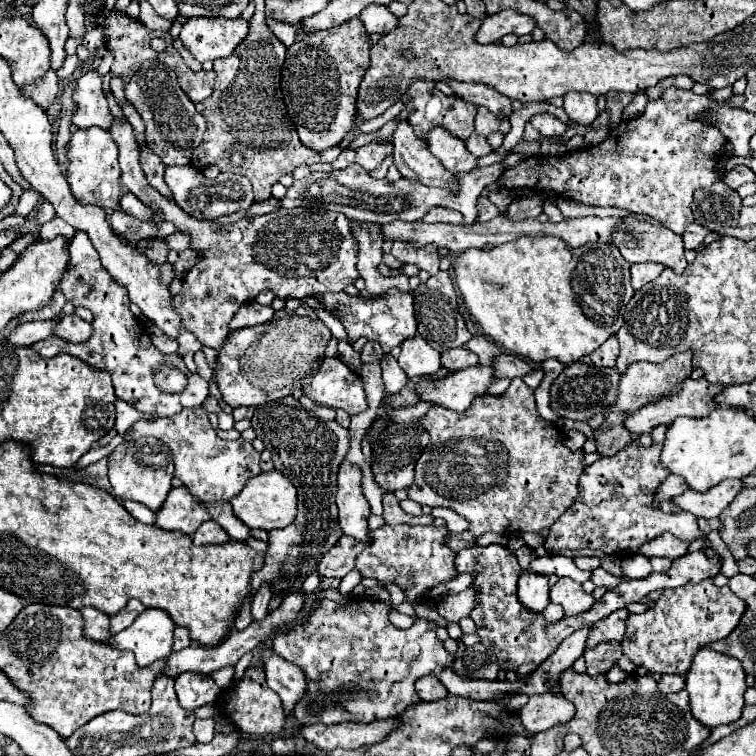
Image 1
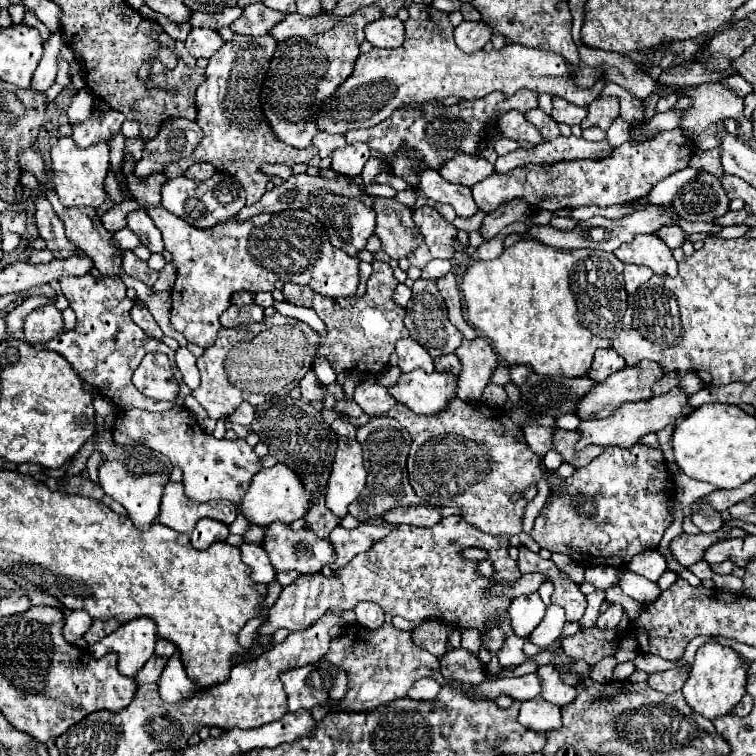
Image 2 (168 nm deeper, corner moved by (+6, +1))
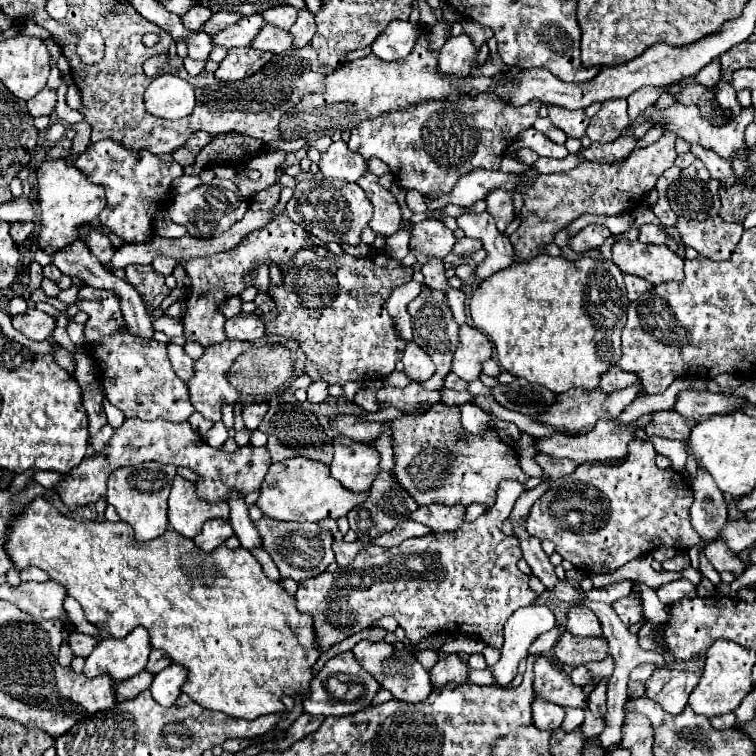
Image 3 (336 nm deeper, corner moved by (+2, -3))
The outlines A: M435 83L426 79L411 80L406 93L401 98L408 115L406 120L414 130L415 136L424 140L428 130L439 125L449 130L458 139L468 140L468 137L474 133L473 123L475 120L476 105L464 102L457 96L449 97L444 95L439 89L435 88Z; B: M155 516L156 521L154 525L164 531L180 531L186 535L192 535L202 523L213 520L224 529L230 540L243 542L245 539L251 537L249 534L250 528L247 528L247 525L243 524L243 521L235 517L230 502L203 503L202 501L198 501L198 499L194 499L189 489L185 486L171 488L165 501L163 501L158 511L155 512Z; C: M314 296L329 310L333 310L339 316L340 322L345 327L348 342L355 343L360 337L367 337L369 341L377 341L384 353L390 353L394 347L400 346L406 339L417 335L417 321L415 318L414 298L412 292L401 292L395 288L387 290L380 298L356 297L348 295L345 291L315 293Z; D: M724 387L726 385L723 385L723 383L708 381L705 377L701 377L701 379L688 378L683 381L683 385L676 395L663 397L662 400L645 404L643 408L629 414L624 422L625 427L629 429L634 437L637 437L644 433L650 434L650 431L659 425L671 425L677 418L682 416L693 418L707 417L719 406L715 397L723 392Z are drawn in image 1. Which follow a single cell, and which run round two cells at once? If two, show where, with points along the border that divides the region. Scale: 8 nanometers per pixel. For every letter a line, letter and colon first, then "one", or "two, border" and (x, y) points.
A: one
B: one
C: one
D: one

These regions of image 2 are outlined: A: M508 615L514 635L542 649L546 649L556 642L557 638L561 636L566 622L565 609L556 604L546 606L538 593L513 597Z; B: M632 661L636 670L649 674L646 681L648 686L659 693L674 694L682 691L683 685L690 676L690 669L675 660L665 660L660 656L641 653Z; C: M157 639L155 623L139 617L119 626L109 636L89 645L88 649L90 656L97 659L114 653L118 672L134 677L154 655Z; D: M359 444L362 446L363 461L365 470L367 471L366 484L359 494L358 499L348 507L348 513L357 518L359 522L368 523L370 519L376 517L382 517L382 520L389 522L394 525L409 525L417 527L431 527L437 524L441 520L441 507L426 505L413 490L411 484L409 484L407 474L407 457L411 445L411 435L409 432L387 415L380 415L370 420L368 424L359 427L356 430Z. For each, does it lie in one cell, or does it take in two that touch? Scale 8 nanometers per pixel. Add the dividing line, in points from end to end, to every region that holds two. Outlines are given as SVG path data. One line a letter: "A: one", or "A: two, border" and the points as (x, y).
A: two, border (547, 606), (542, 619), (530, 633), (527, 640)
B: two, border (682, 666), (663, 671), (653, 671), (649, 674)
C: one
D: two, border (424, 504), (395, 507), (381, 516)

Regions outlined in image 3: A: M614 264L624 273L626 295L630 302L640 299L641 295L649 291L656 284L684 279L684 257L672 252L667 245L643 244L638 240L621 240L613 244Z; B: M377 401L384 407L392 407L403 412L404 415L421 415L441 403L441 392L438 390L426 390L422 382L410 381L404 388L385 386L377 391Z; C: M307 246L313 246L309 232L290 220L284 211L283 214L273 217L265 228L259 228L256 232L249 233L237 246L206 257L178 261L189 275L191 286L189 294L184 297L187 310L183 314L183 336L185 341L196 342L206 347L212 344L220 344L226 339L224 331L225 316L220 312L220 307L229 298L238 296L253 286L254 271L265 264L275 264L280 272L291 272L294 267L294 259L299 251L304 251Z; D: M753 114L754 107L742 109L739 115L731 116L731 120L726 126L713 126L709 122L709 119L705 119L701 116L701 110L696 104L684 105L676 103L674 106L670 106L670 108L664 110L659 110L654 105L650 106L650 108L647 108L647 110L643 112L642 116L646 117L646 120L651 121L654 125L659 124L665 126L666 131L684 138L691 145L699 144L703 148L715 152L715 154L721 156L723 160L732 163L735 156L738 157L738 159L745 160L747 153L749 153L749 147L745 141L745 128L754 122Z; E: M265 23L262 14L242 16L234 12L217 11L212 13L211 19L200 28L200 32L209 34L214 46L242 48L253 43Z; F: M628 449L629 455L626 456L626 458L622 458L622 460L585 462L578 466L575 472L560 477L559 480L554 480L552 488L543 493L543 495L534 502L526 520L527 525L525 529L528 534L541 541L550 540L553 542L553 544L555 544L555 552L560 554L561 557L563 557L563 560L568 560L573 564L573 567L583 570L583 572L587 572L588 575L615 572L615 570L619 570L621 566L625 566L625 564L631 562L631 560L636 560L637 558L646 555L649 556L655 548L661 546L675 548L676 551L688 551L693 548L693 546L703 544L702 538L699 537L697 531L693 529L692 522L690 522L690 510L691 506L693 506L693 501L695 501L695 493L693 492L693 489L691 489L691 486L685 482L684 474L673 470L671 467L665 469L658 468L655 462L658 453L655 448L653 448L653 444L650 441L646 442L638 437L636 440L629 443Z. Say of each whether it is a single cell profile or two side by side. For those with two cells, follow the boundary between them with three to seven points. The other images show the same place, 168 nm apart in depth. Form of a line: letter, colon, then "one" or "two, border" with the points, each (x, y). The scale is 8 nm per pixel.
A: two, border (624, 274), (633, 273), (641, 275), (654, 284)
B: one
C: one
D: one
E: two, border (242, 17), (227, 26), (212, 37)
F: one

